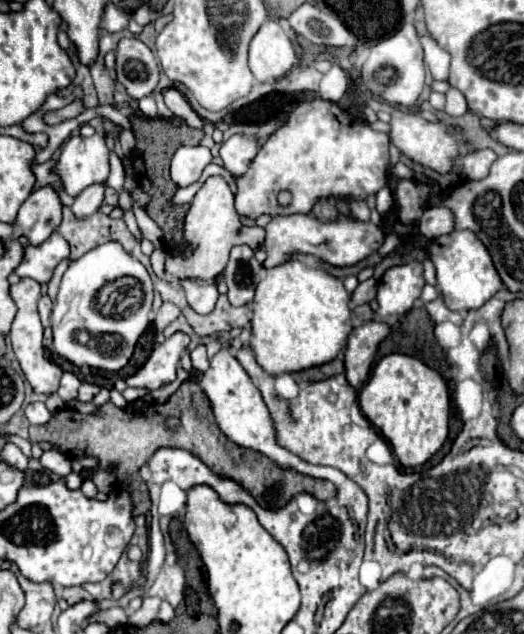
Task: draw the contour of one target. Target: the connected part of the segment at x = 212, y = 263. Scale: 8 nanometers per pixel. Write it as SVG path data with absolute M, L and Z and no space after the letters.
M210 176L196 192L184 220L184 248L166 254L166 272L176 280L214 280L228 264L232 246L246 244L260 248L264 242L264 228L248 228L240 222L234 210L234 194L222 176Z

